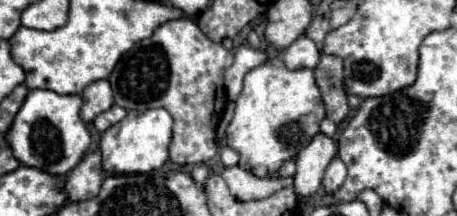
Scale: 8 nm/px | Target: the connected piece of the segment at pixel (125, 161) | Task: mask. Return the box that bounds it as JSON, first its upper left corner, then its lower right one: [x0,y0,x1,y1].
[99,109,173,173]

